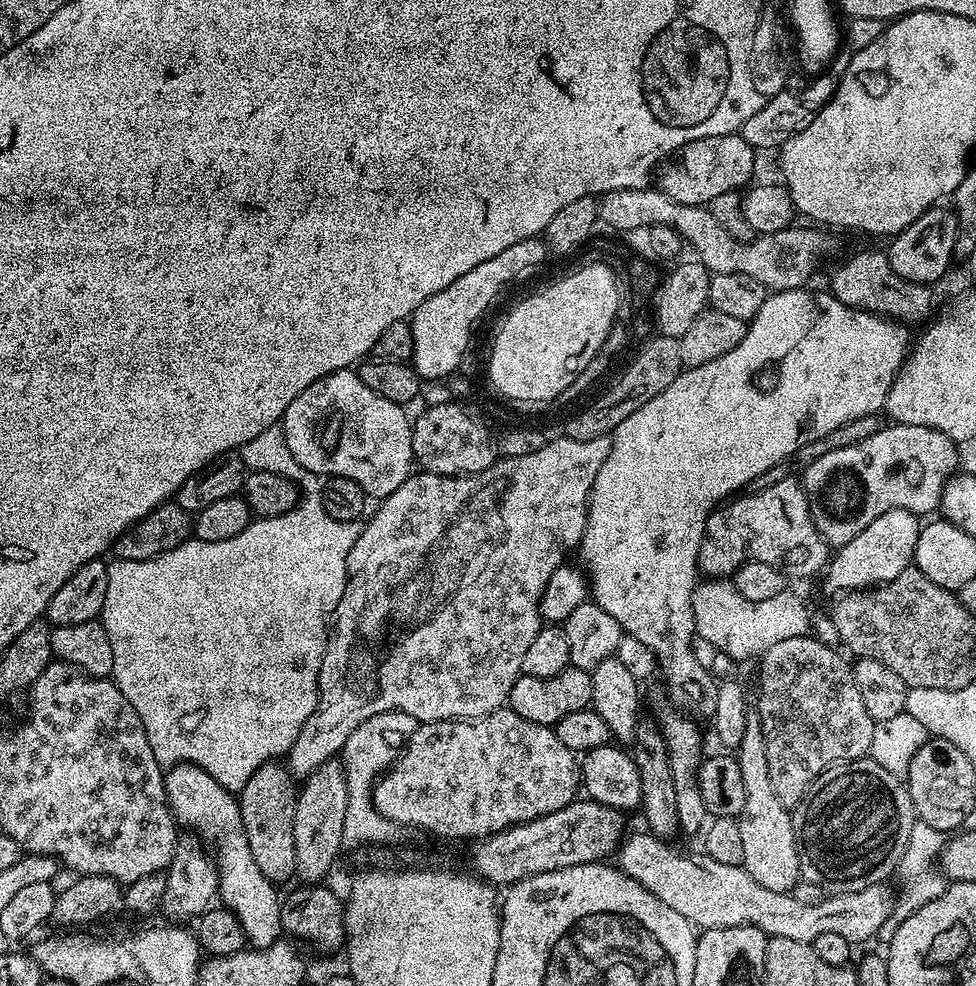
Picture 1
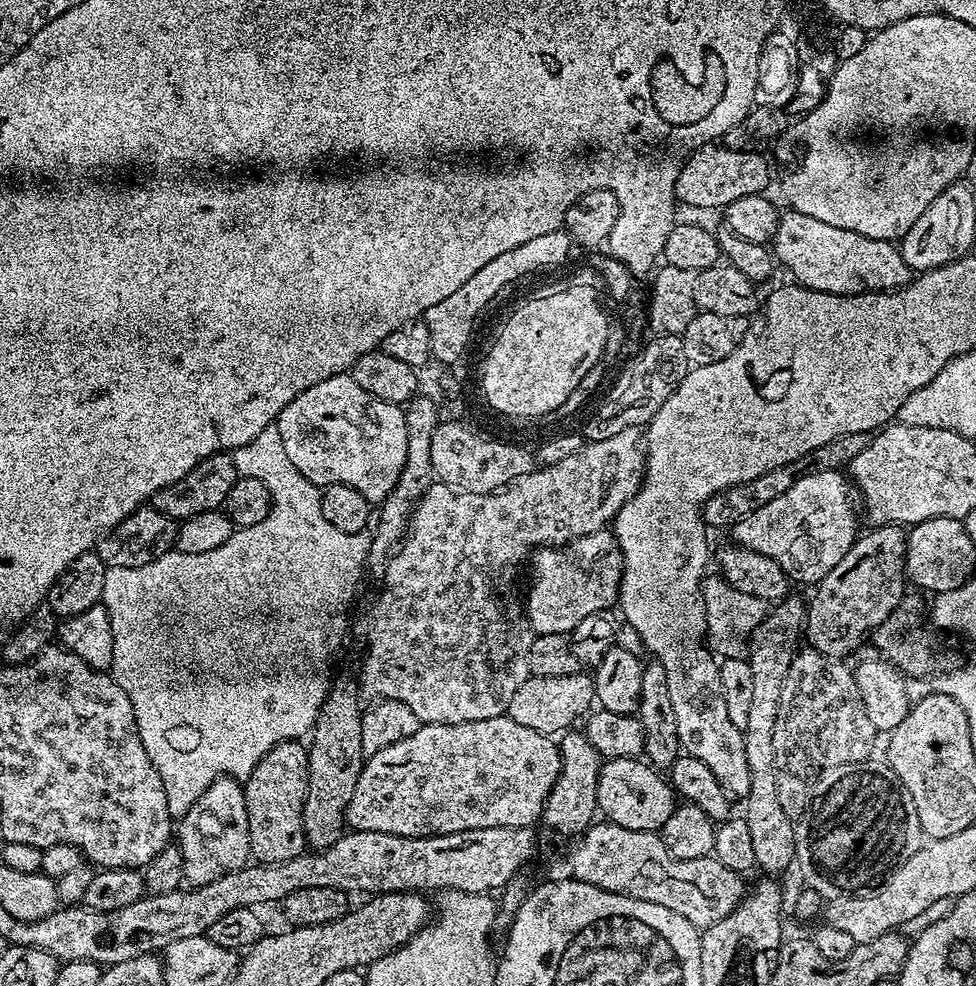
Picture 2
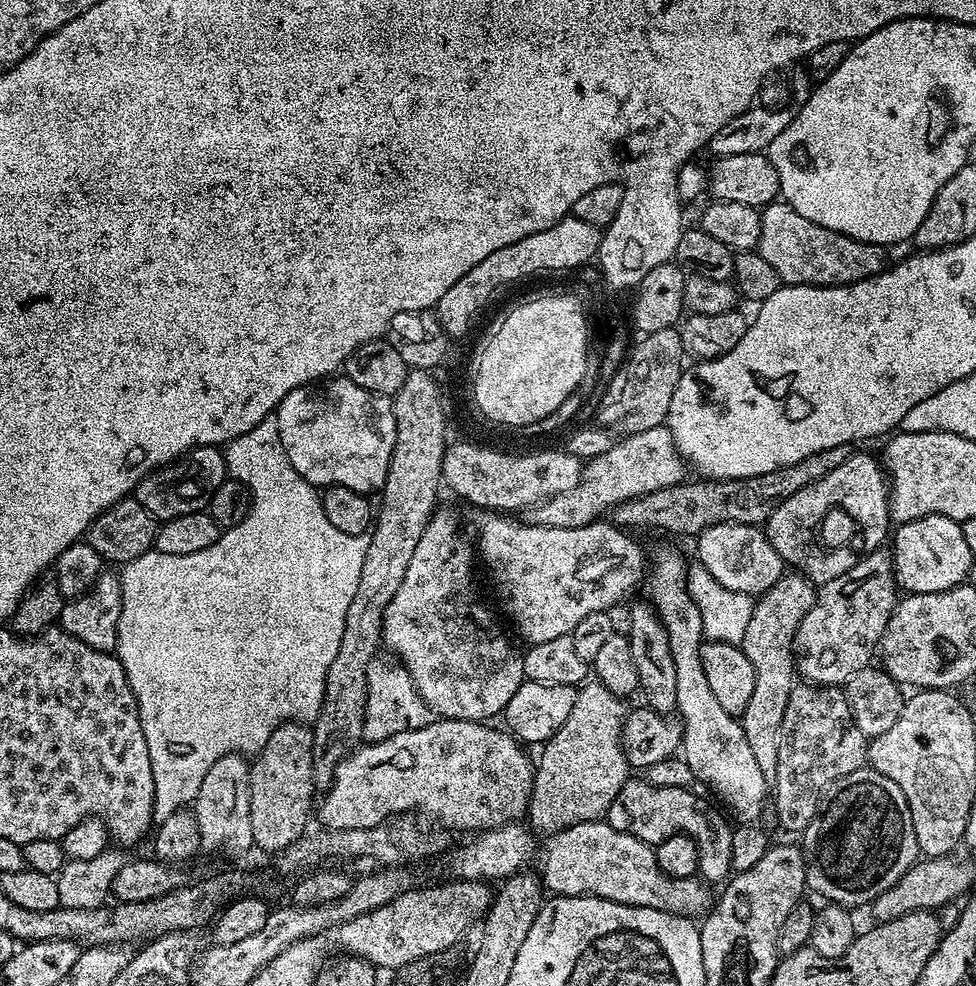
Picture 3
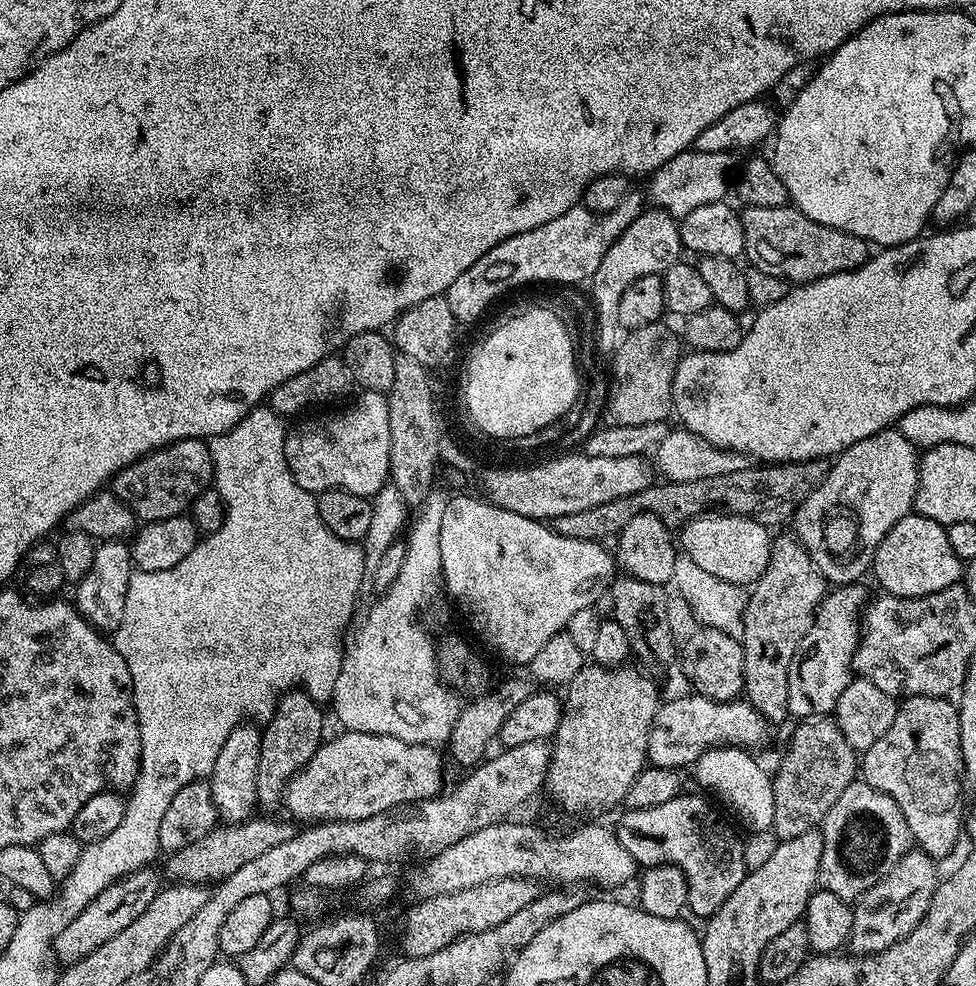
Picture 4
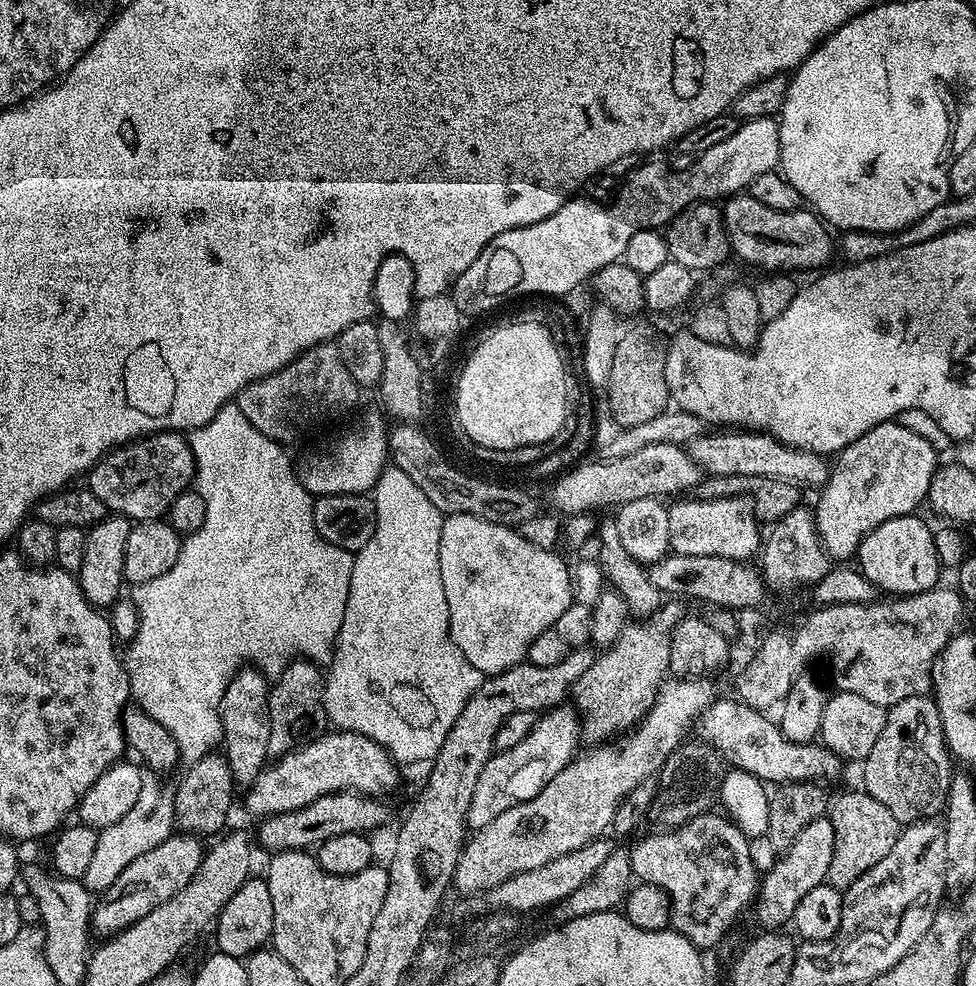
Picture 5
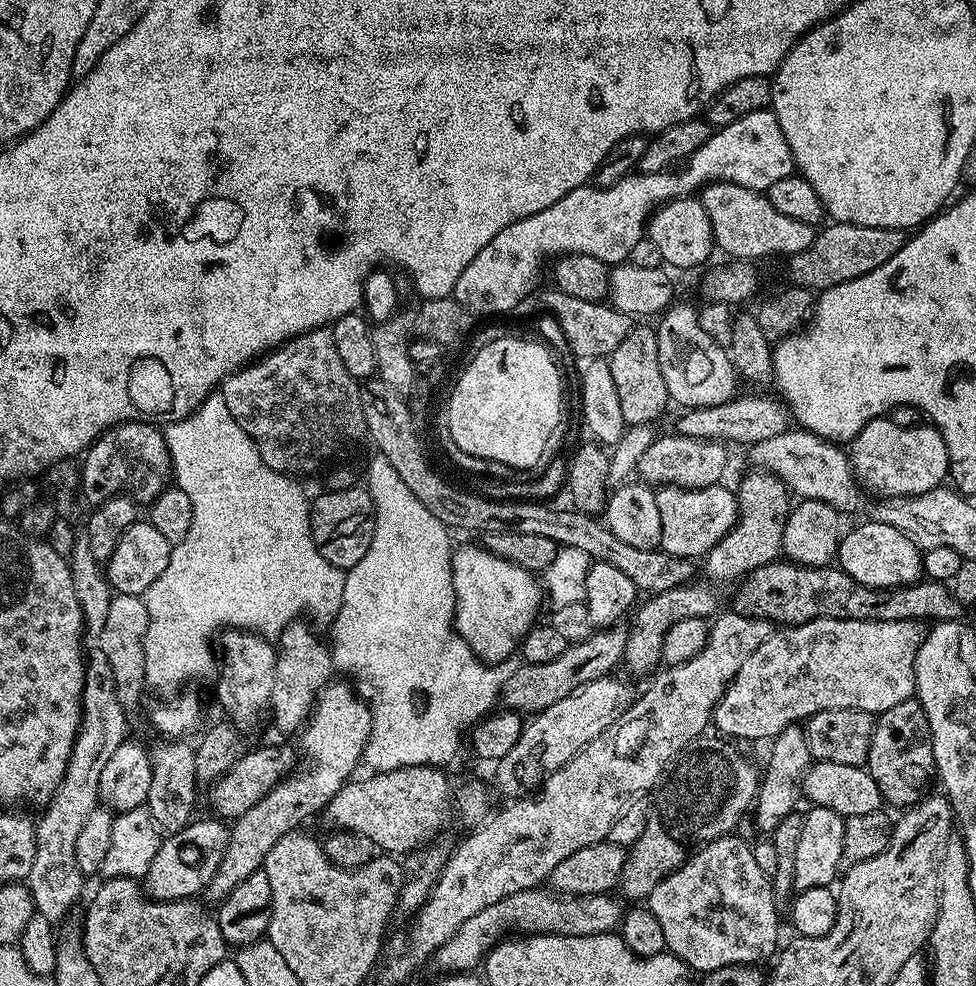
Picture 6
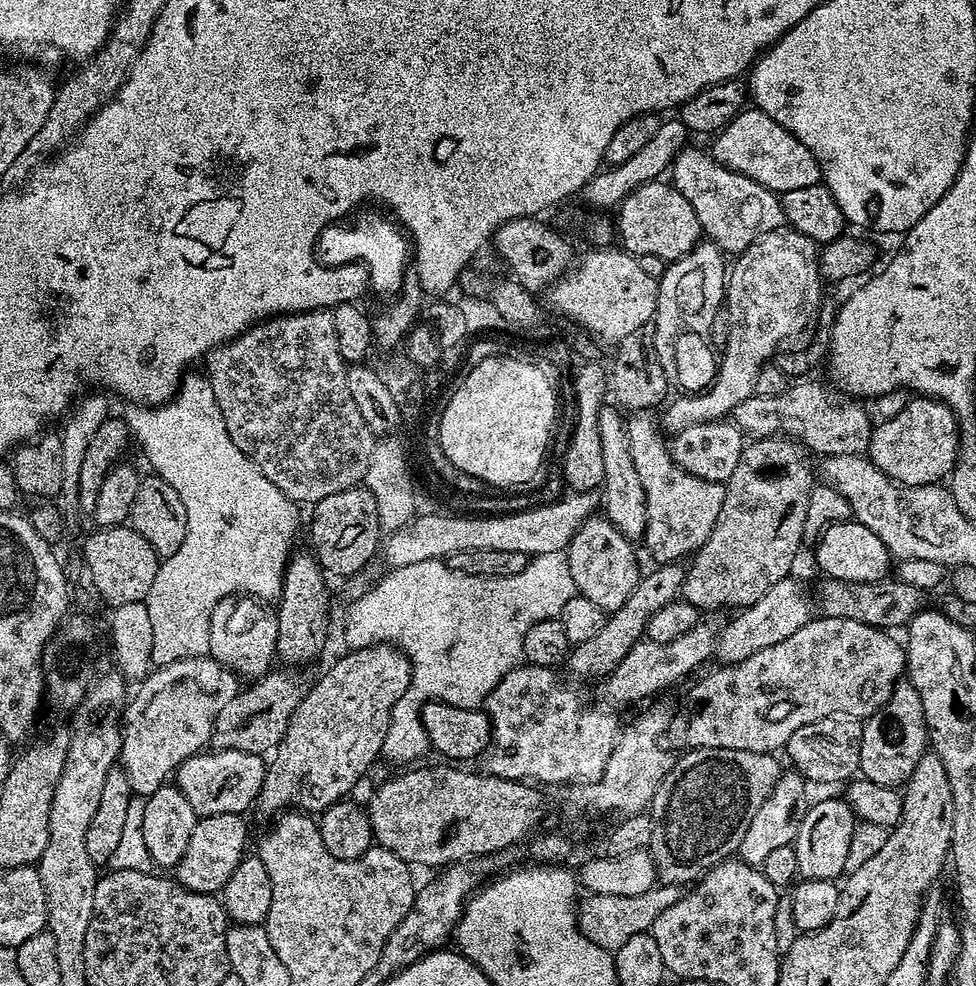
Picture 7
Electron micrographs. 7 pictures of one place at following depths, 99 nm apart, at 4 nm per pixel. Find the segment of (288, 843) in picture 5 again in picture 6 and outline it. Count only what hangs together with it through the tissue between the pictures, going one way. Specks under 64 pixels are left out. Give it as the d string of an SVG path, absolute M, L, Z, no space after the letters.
M418 765L368 774L365 780L353 778L330 798L322 820L329 824L329 829L370 838L381 853L411 854L433 843L439 837L436 835L455 820L475 825L489 815L488 792L482 781L468 780L461 788L456 788L446 773L443 767Z

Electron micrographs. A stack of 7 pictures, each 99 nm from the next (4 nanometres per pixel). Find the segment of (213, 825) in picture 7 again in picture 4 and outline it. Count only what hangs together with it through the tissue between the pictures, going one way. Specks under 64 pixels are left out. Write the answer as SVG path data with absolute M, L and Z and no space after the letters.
M151 867L140 868L106 886L106 890L102 890L102 894L98 894L98 898L94 898L94 902L90 902L90 906L86 906L86 910L82 910L82 914L78 914L78 918L74 918L74 922L70 922L70 926L66 926L66 930L62 930L62 934L52 940L53 957L59 963L61 960L64 966L76 964L86 958L86 954L94 954L102 942L110 942L110 938L126 930L126 926L130 926L130 922L134 922L134 918L138 918L138 914L142 914L142 910L146 910L146 906L150 906L150 902L154 902L160 893L161 877L156 877L152 871Z

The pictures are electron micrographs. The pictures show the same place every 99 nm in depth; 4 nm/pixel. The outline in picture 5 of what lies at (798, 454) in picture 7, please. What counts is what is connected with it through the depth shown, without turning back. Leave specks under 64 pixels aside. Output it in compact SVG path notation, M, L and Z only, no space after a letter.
M668 598L659 610L643 618L633 619L609 648L578 678L570 693L582 721L582 736L588 742L604 742L625 730L631 730L652 709L656 696L666 683L670 666L672 631L686 618L679 599Z

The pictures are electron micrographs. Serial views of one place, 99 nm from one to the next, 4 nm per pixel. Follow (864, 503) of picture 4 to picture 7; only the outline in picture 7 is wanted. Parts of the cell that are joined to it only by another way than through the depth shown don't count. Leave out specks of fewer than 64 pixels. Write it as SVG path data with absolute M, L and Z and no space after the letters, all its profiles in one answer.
M917 395L909 399L906 407L898 414L894 414L894 418L880 420L873 427L866 455L874 462L874 466L878 466L878 470L882 470L882 474L886 474L891 480L897 480L906 486L922 486L923 484L941 483L955 466L959 449L960 429L956 426L956 419L952 411L940 400Z

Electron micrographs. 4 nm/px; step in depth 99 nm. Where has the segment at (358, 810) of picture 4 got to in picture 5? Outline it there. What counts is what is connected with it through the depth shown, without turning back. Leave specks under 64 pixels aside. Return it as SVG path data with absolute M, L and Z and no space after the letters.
M339 730L329 731L327 734L311 740L303 748L298 748L294 752L288 752L282 757L273 759L254 778L252 784L247 785L244 796L244 808L255 818L266 816L276 816L279 812L289 812L298 810L326 794L335 792L359 792L361 796L374 796L377 798L387 797L387 792L392 792L396 788L396 783L400 780L400 769L395 760L388 755L388 751L379 745L378 742L366 738L357 732L342 732Z

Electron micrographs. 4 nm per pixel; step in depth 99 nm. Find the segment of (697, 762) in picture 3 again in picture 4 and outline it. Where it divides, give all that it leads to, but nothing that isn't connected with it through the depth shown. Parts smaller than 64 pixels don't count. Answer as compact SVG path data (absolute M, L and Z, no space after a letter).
M717 746L703 752L696 760L694 771L696 780L704 788L709 788L724 804L736 811L736 816L745 824L745 829L762 832L771 829L774 818L774 790L772 776L764 773L764 768L755 760L747 748Z

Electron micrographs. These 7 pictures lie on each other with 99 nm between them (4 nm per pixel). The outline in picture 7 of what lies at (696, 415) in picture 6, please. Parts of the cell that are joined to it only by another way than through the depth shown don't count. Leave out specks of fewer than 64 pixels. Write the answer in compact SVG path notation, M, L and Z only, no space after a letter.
M812 379L789 383L778 395L753 394L734 408L733 423L751 439L783 435L803 444L809 453L820 452L821 457L867 453L874 427L870 412L868 417L859 399Z

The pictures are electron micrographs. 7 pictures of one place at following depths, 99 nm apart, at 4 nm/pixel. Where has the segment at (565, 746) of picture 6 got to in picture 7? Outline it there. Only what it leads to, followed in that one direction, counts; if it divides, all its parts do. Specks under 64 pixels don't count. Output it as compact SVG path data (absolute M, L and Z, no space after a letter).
M701 622L696 624L686 634L674 638L674 642L654 642L642 638L634 646L630 646L630 654L618 662L615 670L603 677L604 696L612 704L636 704L663 688L688 676L699 664L713 657L716 651L717 625Z

